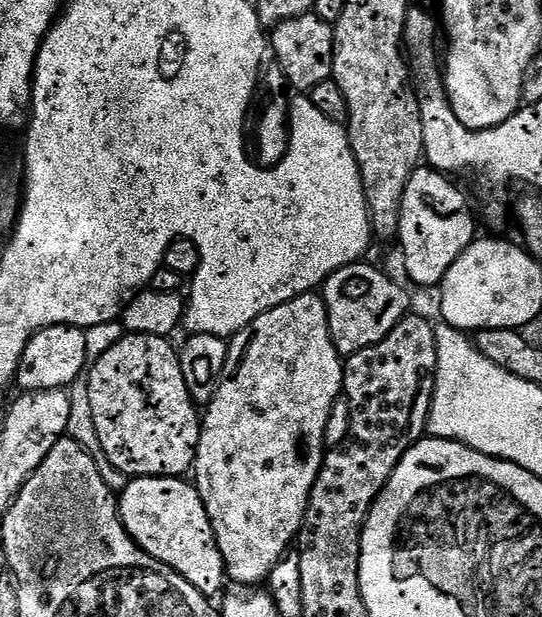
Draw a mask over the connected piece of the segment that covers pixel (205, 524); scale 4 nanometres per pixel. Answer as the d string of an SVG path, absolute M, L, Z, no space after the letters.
M132 477L118 495L120 520L131 539L146 554L176 570L202 594L222 595L225 567L207 509L194 485L183 481L187 480Z

